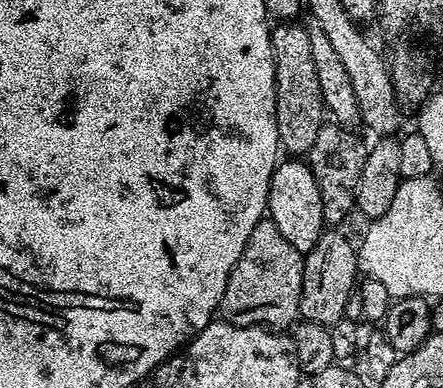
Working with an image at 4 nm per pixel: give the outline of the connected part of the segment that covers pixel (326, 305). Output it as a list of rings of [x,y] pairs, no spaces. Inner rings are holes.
[[[340,229],[324,230],[314,249],[304,255],[300,315],[309,323],[333,327],[338,320],[344,318],[346,301],[354,293],[358,283],[356,275],[358,276],[358,251],[354,243],[351,243]]]

